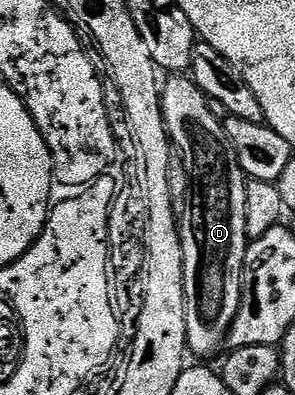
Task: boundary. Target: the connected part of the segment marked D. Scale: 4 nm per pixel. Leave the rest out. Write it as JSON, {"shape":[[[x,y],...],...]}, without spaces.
{"shape":[[[172,76],[163,83],[160,92],[160,111],[164,114],[164,128],[168,132],[171,145],[174,147],[175,153],[184,159],[184,167],[188,173],[188,206],[185,208],[182,217],[178,222],[180,231],[180,243],[182,244],[182,256],[184,257],[184,292],[185,292],[185,320],[186,320],[186,336],[188,337],[187,349],[197,354],[197,359],[208,360],[211,354],[216,354],[225,345],[228,330],[232,327],[234,316],[240,307],[240,279],[244,272],[244,257],[248,251],[248,243],[250,241],[246,232],[246,188],[244,187],[246,175],[241,170],[235,152],[232,151],[232,145],[227,136],[224,135],[224,123],[218,117],[217,111],[210,105],[210,100],[201,90],[196,87],[196,83],[188,76]]]}

